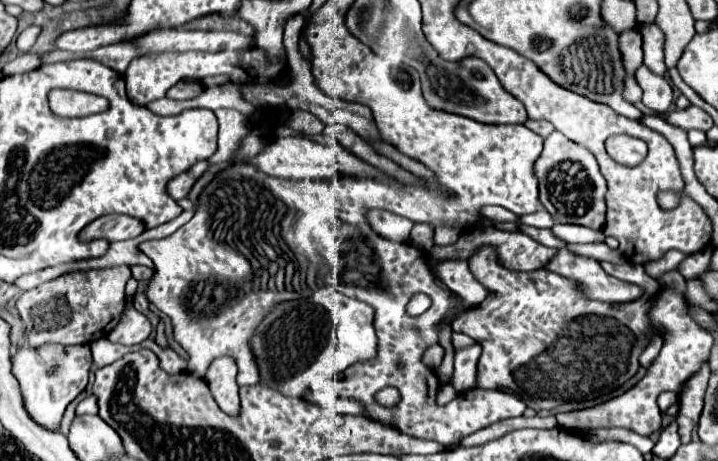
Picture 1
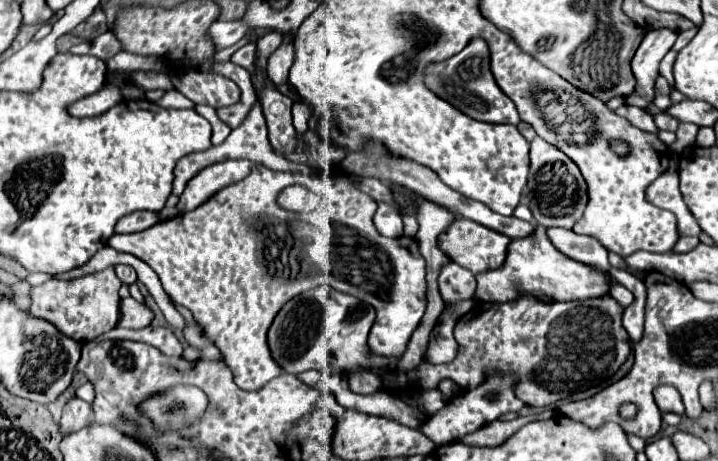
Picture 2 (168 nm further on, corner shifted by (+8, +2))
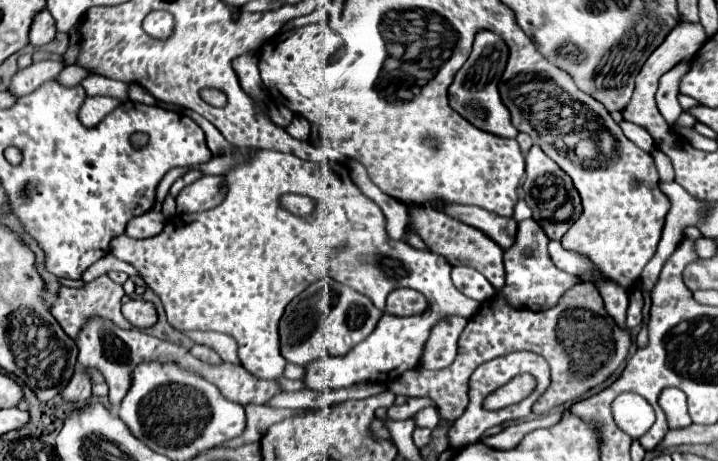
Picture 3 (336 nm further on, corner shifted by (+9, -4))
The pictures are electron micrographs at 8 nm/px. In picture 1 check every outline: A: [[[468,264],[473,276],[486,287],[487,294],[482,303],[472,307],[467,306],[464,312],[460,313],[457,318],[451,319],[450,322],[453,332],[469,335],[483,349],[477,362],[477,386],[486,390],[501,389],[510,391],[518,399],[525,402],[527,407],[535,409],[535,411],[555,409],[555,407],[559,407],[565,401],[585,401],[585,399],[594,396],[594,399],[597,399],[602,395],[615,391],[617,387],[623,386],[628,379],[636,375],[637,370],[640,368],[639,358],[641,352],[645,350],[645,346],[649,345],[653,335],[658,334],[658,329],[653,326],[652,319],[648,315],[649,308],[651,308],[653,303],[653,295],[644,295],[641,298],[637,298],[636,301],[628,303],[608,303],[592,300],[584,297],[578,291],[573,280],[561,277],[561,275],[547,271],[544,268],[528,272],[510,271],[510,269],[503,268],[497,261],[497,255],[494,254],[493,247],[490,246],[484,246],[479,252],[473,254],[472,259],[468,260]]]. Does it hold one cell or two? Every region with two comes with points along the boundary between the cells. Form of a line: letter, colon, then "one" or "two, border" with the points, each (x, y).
A: one

